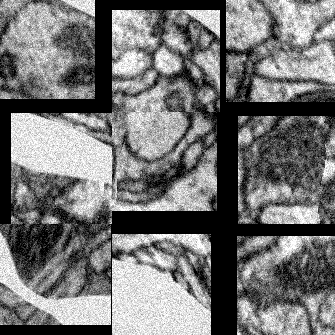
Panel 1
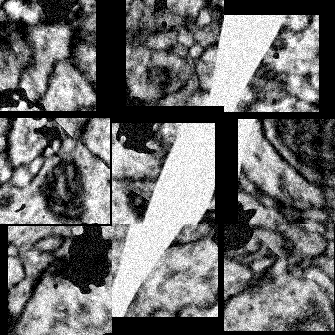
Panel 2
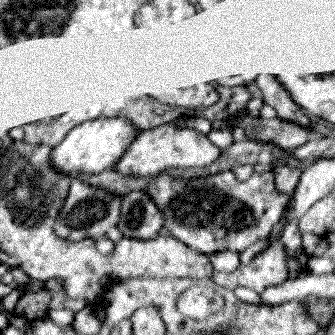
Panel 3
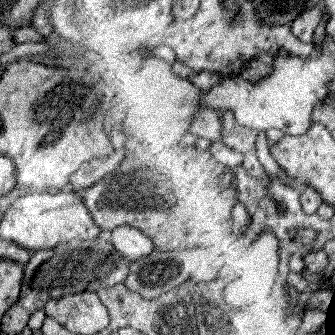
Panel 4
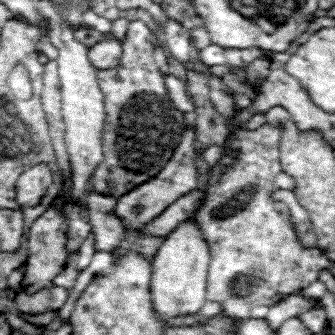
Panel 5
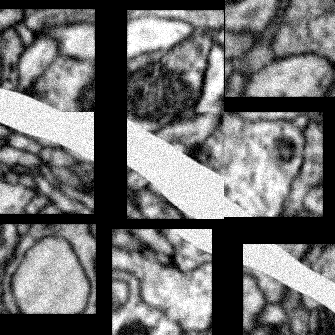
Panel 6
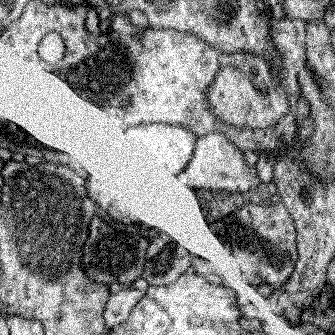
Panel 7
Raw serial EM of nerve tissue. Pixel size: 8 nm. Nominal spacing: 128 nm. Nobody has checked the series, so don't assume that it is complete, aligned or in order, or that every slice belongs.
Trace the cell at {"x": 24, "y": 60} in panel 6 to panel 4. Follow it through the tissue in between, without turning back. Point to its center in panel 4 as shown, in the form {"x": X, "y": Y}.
{"x": 153, "y": 276}

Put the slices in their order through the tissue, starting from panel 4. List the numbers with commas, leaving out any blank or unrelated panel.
4, 1, 6, 5, 2, 3, 7

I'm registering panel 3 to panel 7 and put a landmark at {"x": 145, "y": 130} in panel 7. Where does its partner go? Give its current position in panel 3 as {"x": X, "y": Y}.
{"x": 105, "y": 119}

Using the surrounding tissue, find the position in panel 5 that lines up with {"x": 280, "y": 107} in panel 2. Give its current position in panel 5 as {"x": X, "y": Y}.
{"x": 97, "y": 144}

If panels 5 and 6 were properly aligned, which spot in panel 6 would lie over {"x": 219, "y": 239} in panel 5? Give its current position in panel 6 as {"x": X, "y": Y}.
{"x": 225, "y": 143}

